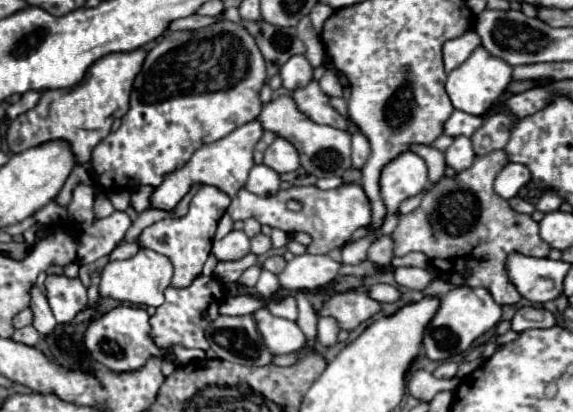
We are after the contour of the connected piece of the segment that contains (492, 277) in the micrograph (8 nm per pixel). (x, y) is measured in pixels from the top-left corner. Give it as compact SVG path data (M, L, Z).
M505 151L475 157L475 163L457 173L455 179L443 177L423 197L423 203L409 215L399 215L393 235L393 255L403 257L411 251L425 253L439 271L467 273L469 287L483 287L495 303L513 305L521 299L505 273L505 259L517 251L531 257L547 257L549 245L539 235L539 225L531 215L517 213L493 191L497 173L507 165Z

